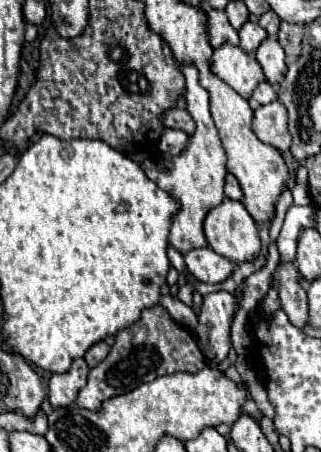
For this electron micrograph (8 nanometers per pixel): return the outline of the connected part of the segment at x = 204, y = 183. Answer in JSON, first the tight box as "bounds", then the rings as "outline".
{"bounds":[140,62,224,252],"outline":[[[176,62],[180,72],[184,74],[186,80],[186,110],[192,116],[196,128],[194,132],[188,136],[188,142],[184,146],[184,150],[178,156],[170,156],[163,154],[164,160],[162,164],[150,166],[150,164],[140,164],[146,178],[156,182],[158,188],[162,188],[164,192],[168,192],[178,204],[180,210],[172,216],[172,226],[170,226],[170,244],[176,246],[178,252],[188,252],[194,248],[202,248],[206,246],[206,238],[202,232],[202,220],[206,216],[206,212],[214,206],[218,206],[224,200],[224,150],[220,146],[220,138],[216,134],[212,116],[210,116],[210,94],[206,88],[200,86],[200,78],[198,78],[198,68],[194,64],[180,64]]]}

